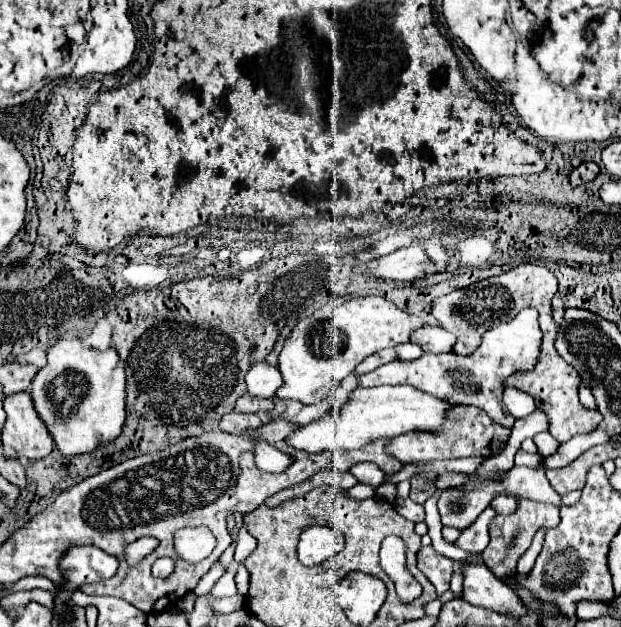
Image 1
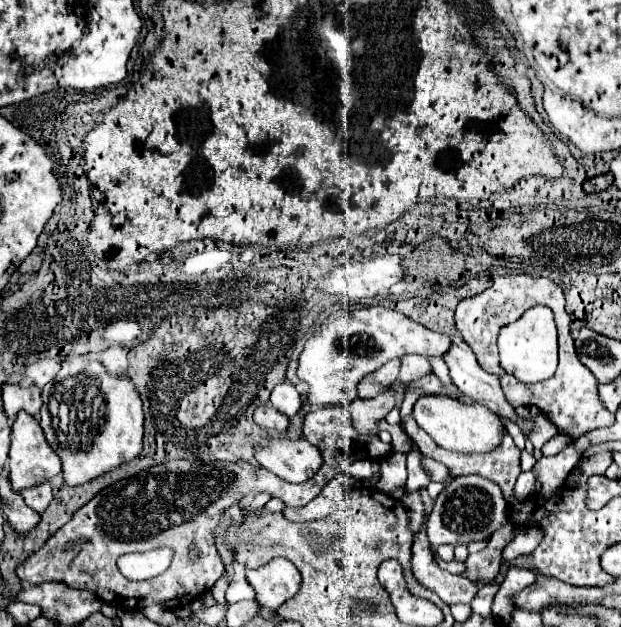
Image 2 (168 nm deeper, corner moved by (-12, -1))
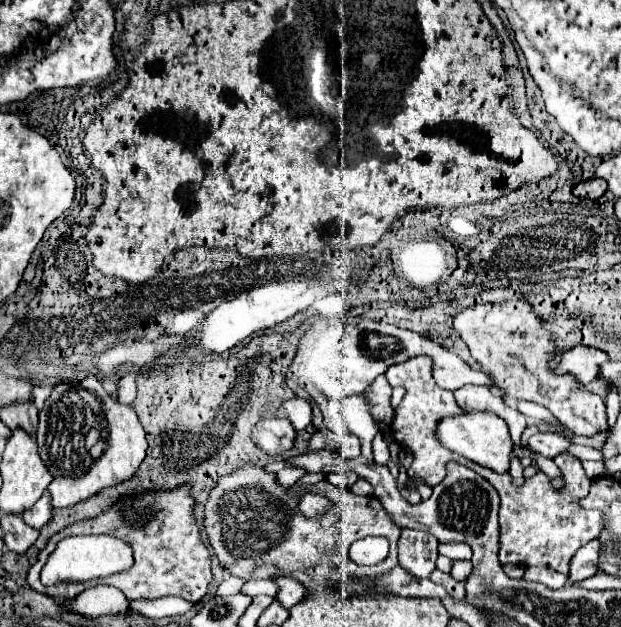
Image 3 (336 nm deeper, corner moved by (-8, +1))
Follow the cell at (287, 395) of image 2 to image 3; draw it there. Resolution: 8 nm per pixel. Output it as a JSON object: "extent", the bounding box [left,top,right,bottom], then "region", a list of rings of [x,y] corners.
{"extent":[278,397,312,431],"region":[[[304,397],[286,399],[284,403],[280,403],[278,411],[280,411],[280,415],[284,415],[284,417],[292,423],[292,427],[294,427],[296,431],[306,429],[306,425],[308,425],[310,419],[312,419],[310,403],[308,403]]]}

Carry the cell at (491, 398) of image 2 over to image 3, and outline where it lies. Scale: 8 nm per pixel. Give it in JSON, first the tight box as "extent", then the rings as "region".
{"extent":[530,433,570,457],"region":[[[542,433],[542,437],[532,437],[530,447],[546,457],[556,457],[558,453],[566,453],[566,449],[570,447],[570,443],[558,435],[558,433]]]}

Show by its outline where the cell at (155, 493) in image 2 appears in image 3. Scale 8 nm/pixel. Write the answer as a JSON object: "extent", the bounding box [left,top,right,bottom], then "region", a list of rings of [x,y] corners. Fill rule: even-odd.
{"extent":[28,485,212,603],"region":[[[178,485],[176,489],[168,491],[152,491],[142,493],[140,497],[120,497],[110,505],[104,513],[100,513],[94,519],[78,521],[76,525],[64,527],[60,533],[52,535],[46,543],[46,549],[38,553],[38,561],[28,569],[28,585],[40,593],[48,595],[60,595],[60,597],[74,597],[82,593],[88,587],[94,587],[98,583],[118,587],[128,601],[134,599],[158,599],[176,595],[186,601],[198,603],[206,591],[208,583],[212,581],[210,571],[210,553],[202,541],[200,527],[194,517],[194,497],[190,495],[192,485]],[[68,535],[116,535],[134,551],[134,565],[124,571],[116,573],[112,577],[106,577],[102,581],[84,581],[84,583],[68,583],[68,585],[56,585],[56,587],[44,587],[40,583],[40,569],[46,563],[46,557],[54,551],[56,543]]]}

